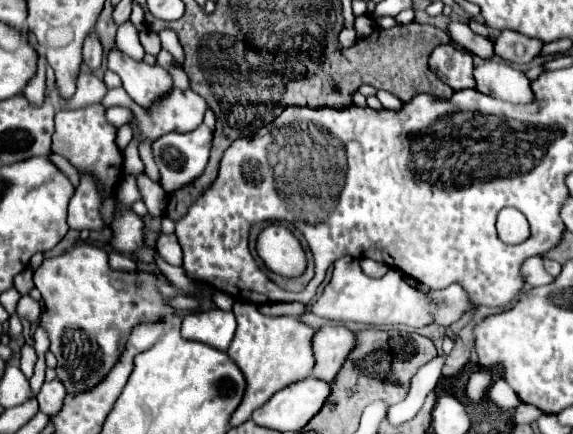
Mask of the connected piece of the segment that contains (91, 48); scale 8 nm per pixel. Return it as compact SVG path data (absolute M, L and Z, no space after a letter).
M92 30L84 40L84 64L88 64L90 68L98 68L102 62L102 54L104 54L102 42L98 34Z

